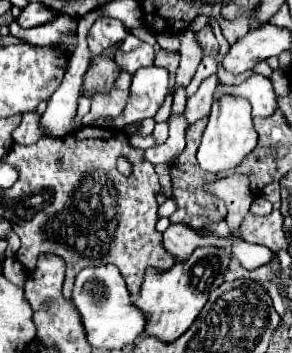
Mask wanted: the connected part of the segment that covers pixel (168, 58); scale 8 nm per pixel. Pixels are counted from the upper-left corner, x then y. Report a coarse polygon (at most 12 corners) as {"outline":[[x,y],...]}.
{"outline":[[160,49],[154,65],[170,71],[172,85],[176,77],[180,53]]}

